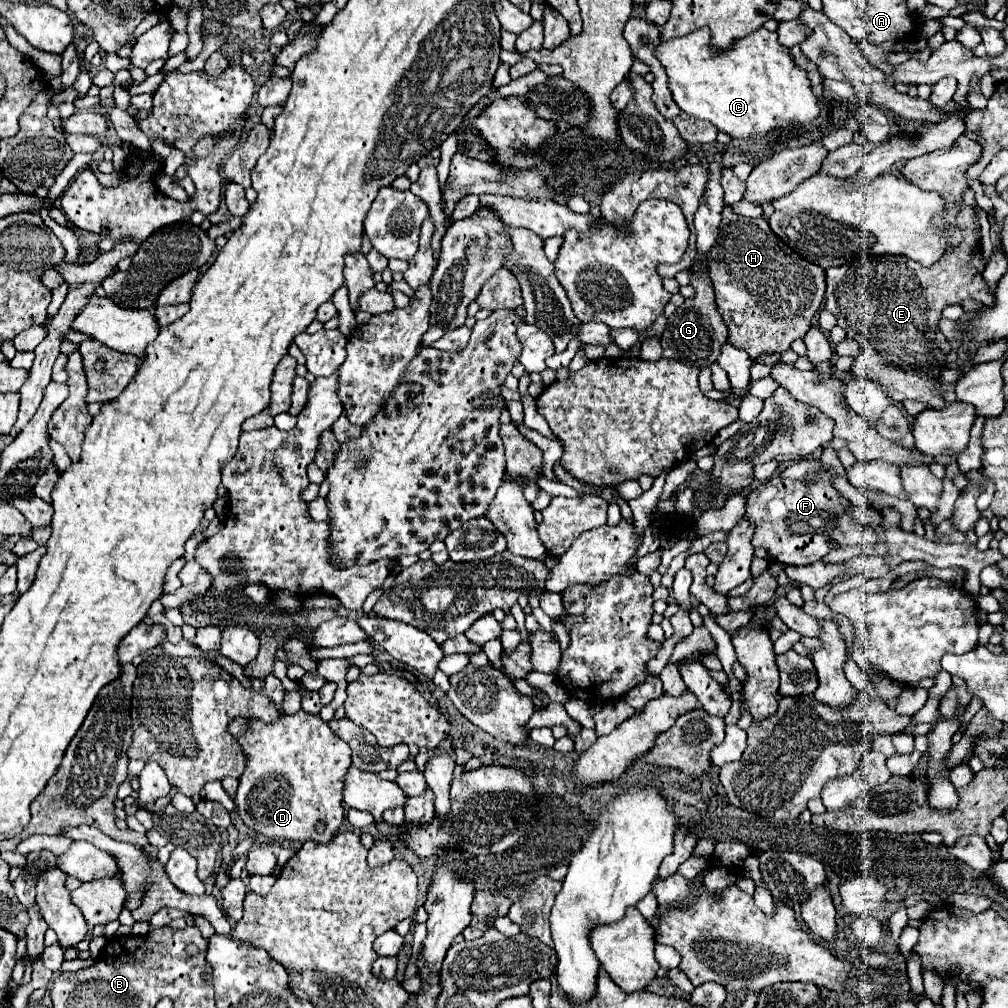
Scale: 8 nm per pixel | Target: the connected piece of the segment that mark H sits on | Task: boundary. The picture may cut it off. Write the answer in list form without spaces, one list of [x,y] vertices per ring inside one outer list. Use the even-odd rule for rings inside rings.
[[[727,206],[723,210],[723,220],[721,220],[721,228],[719,228],[719,238],[717,238],[717,244],[711,248],[709,252],[709,276],[713,280],[713,288],[715,288],[715,298],[717,298],[717,306],[719,306],[719,312],[723,316],[723,320],[729,324],[729,340],[735,348],[741,348],[749,354],[749,358],[757,358],[761,352],[785,352],[789,350],[791,342],[797,340],[797,338],[803,338],[807,334],[807,330],[811,328],[811,322],[813,322],[813,316],[817,312],[817,308],[821,306],[823,302],[823,294],[825,294],[825,270],[803,260],[799,254],[795,254],[771,228],[769,228],[769,222],[765,218],[743,218],[743,216],[737,216],[735,212],[731,212],[731,208]]]

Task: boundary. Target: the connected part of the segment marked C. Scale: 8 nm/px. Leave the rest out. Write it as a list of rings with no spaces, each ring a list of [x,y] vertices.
[[[699,28],[689,36],[661,42],[657,58],[669,74],[669,90],[673,92],[673,100],[677,102],[677,106],[685,114],[711,122],[713,126],[717,126],[717,130],[729,134],[731,138],[745,140],[751,136],[765,136],[783,130],[787,124],[805,126],[817,120],[821,114],[819,100],[811,90],[811,80],[807,72],[795,66],[789,50],[781,48],[781,44],[777,42],[777,34],[765,28],[759,28],[751,36],[737,40],[737,44],[729,52],[713,52],[709,48],[709,30]]]

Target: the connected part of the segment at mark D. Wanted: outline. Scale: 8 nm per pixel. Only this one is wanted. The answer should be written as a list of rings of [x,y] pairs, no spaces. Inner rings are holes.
[[[299,710],[293,716],[283,714],[275,724],[263,724],[259,720],[251,720],[251,730],[237,738],[243,744],[243,750],[249,758],[249,764],[239,778],[239,788],[235,794],[235,804],[241,820],[245,826],[271,842],[299,842],[305,844],[307,840],[327,844],[337,834],[341,824],[345,822],[345,806],[343,806],[343,788],[345,788],[345,776],[351,768],[351,750],[349,744],[343,742],[337,734],[331,732],[331,728],[319,718],[311,716],[303,710]],[[323,820],[327,824],[327,830],[323,834],[317,834],[313,830],[313,824]]]

